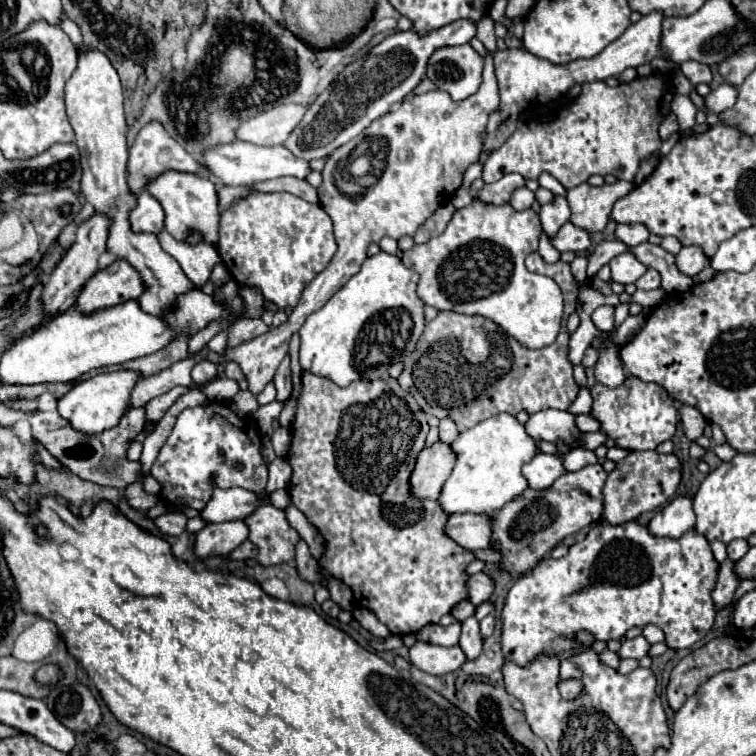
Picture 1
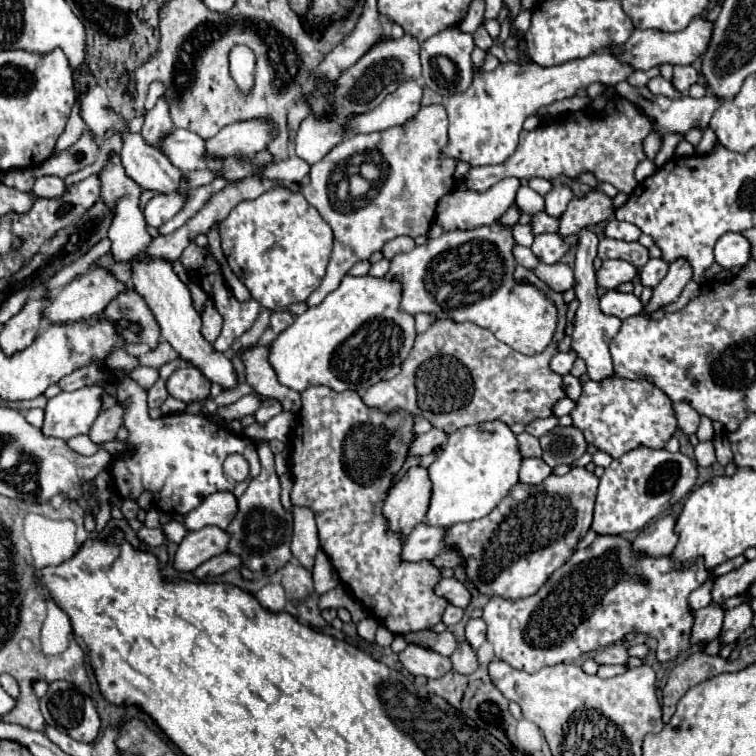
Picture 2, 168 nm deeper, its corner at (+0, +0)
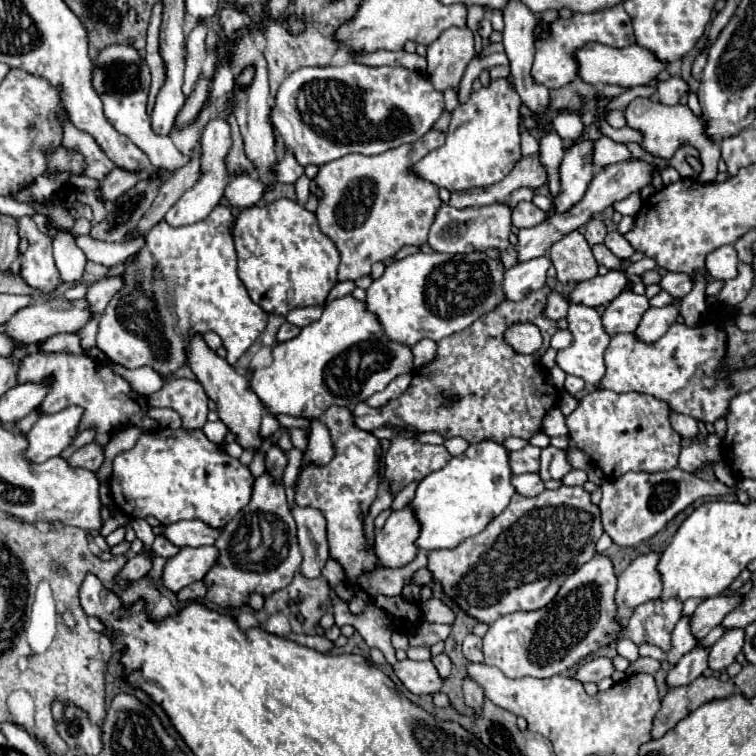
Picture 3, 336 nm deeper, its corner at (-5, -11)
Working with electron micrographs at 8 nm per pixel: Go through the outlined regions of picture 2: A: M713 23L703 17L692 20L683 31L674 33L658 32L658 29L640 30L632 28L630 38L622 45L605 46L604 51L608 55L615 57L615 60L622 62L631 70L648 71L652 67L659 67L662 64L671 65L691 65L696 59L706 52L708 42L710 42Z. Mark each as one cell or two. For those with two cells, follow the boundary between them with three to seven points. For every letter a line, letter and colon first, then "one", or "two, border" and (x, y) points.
A: one

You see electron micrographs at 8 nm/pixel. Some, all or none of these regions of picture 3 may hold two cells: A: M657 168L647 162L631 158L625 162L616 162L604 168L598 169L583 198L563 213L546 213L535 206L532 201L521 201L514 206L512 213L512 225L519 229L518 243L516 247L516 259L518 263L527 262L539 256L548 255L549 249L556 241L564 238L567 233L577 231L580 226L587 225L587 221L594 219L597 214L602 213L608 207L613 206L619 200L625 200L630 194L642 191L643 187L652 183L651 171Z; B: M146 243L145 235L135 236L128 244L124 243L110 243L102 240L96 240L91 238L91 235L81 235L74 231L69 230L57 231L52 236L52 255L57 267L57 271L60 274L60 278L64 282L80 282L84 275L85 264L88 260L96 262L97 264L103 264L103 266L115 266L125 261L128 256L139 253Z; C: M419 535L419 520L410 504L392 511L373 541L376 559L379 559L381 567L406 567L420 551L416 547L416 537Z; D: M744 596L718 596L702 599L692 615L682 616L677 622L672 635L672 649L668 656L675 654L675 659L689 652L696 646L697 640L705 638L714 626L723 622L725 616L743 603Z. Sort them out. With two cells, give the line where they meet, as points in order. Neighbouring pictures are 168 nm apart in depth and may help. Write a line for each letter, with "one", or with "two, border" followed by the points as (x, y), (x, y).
A: two, border (549, 214), (535, 225), (519, 229)
B: two, border (68, 232), (77, 246), (87, 260)
C: one
D: two, border (692, 615), (690, 619), (690, 632), (696, 640)

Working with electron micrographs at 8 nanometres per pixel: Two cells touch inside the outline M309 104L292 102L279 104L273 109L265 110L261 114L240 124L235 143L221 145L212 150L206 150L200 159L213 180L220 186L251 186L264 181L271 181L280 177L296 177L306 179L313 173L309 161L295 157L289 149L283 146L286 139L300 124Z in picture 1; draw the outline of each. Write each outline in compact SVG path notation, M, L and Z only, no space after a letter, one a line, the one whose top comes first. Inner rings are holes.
M297 102L274 106L241 123L237 140L263 146L283 145L308 109L309 104Z
M236 140L235 143L221 145L212 150L206 150L200 157L213 180L220 186L251 186L280 177L296 177L306 179L313 173L309 161L295 157L283 145L263 146Z

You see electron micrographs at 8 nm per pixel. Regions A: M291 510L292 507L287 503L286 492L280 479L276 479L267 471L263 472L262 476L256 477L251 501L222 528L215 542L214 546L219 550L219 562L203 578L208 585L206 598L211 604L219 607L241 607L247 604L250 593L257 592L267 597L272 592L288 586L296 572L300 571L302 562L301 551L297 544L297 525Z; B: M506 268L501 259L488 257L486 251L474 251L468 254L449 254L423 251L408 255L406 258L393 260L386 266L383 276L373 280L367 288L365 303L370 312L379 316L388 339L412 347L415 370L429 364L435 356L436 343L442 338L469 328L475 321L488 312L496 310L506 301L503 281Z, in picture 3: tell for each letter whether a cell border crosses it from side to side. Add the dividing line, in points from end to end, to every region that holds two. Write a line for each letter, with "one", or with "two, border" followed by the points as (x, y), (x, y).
A: one
B: two, border (435, 343), (430, 338), (423, 337), (411, 346)

